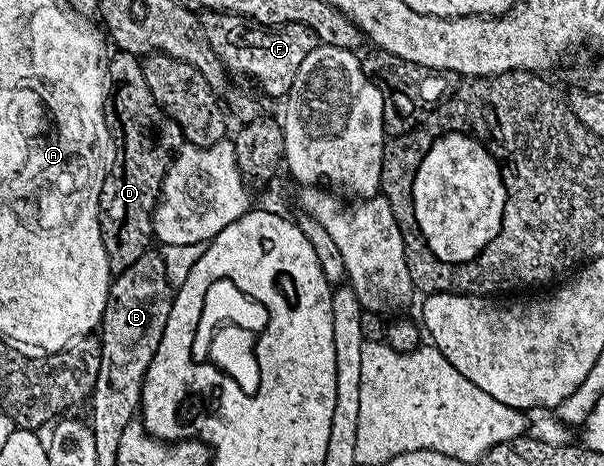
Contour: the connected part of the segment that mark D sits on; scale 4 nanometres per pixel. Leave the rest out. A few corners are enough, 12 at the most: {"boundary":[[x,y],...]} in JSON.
{"boundary":[[141,60],[106,63],[114,160],[98,218],[110,272],[155,240],[184,142]]}

